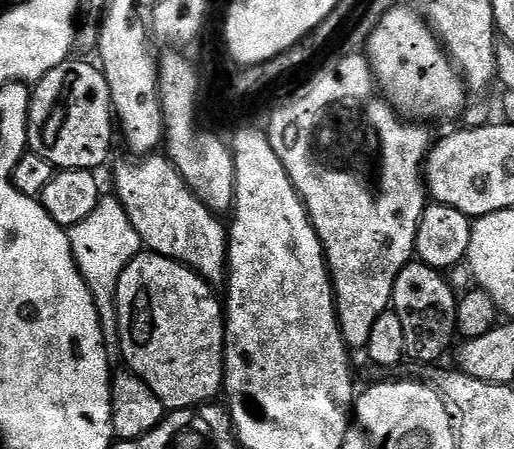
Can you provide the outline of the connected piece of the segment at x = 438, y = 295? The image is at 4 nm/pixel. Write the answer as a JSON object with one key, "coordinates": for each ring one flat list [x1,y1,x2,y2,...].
{"coordinates":[[419,261,409,262,394,284,392,309,403,324,405,353,409,360,430,365,440,358,457,334,457,294,449,280,436,269]]}

